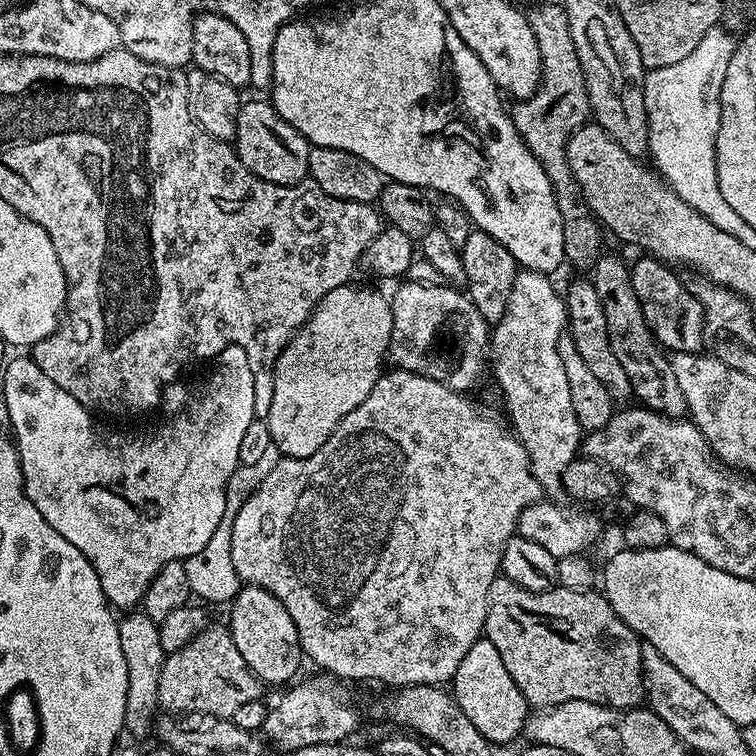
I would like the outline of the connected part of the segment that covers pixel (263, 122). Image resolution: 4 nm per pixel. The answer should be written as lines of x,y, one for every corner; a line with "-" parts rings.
245,99
240,105
240,113
236,119
236,135
234,137
236,157
258,178
271,184
299,184
308,176
307,138
286,118
278,114
278,110
267,99

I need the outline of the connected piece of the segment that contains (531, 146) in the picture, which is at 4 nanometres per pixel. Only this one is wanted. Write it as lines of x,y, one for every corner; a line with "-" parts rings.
563,3
536,4
532,12
527,13
527,18
540,51
540,85
533,96
516,100
513,108
511,105
510,115
530,154
538,158
542,170
546,170
546,178
550,178
550,186
562,214
563,259
567,263
569,260
576,268
588,270
602,255
602,226
589,212
588,203
574,178
574,170
570,170
570,162
566,158
568,139
590,120
592,107
586,94
586,78
582,74
582,62
578,62
578,50
574,50
574,38
570,38

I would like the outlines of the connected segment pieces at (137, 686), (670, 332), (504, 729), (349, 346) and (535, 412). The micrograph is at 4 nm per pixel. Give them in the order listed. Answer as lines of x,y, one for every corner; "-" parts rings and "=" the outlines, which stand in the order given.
132,610
127,613
125,620
119,621
118,638
122,638
122,654
126,658
128,671
128,697
126,698
126,718
124,727
136,736
144,736
153,731
154,715
158,710
158,682
162,674
162,666
166,653
162,650
160,625
150,619
143,610
=
647,254
631,265
630,279
634,294
642,306
642,314
648,323
652,337
661,349
673,352
699,353
704,348
704,307
683,279
675,276
673,269
663,260
=
481,638
470,646
466,658
462,658
462,666
458,666
451,678
450,692
466,717
474,722
475,729
491,745
499,746
521,739
530,715
530,705
522,690
518,690
514,678
510,678
510,670
506,670
494,642
=
346,283
330,290
276,360
273,399
266,419
273,447
283,457
314,454
334,434
338,422
366,402
385,367
392,337
389,297
372,288
352,287
=
527,270
517,271
514,278
514,286
510,290
510,302
506,302
506,314
495,324
490,332
490,372
496,375
496,380
500,383
500,392
504,395
504,400
508,403
508,416
511,427
516,436
522,442
522,446
528,455
528,462
534,478
540,483
541,493
548,498
560,498
565,495
564,490
564,471
572,460
577,459
578,453
582,448
582,429
578,418
574,414
574,405
570,403
570,382
566,382
566,370
562,370
562,358
558,358
558,338
566,332
566,313
564,311
563,295
551,284
549,277
542,272
530,272

